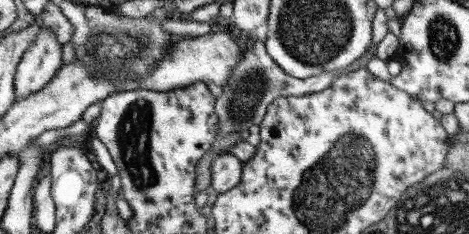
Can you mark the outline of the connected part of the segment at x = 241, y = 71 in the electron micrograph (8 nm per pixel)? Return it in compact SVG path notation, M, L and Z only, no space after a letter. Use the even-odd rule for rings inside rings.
M255 39L246 46L246 50L245 58L236 66L237 70L233 70L233 78L229 78L229 84L225 87L223 95L216 99L215 110L219 117L218 138L232 132L240 132L244 138L247 138L251 126L260 126L263 122L268 108L274 100L282 96L309 95L330 88L333 82L343 74L366 68L367 61L377 56L378 46L371 46L367 50L367 54L353 62L347 69L339 69L307 79L299 79L286 74L269 55L267 48L263 44L258 44Z

